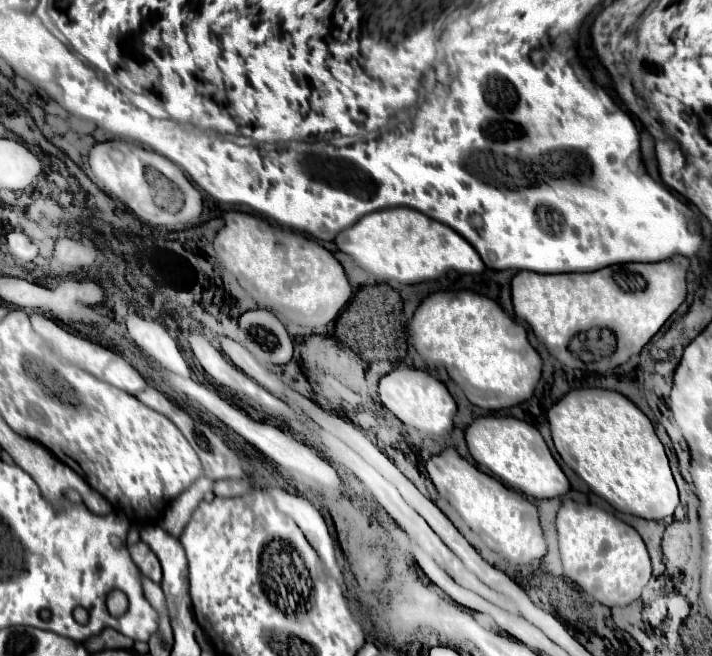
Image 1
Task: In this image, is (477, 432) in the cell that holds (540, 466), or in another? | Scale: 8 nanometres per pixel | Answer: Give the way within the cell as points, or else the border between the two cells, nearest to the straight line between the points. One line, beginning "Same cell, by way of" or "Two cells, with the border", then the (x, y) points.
Same cell, by way of (518, 462), (490, 441)

